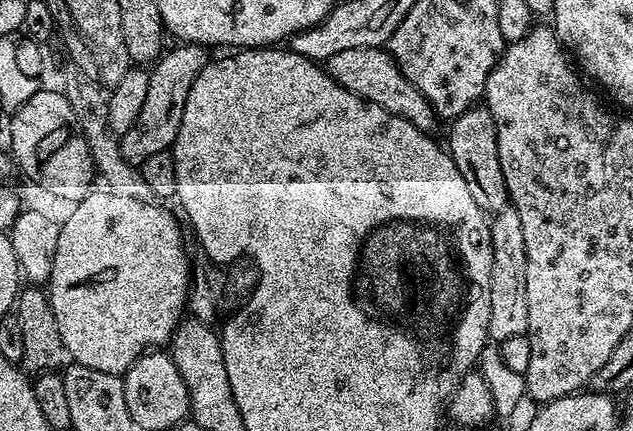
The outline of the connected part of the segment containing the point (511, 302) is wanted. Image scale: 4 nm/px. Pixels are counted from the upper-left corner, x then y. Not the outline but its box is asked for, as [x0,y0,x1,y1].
[488,206,528,342]

